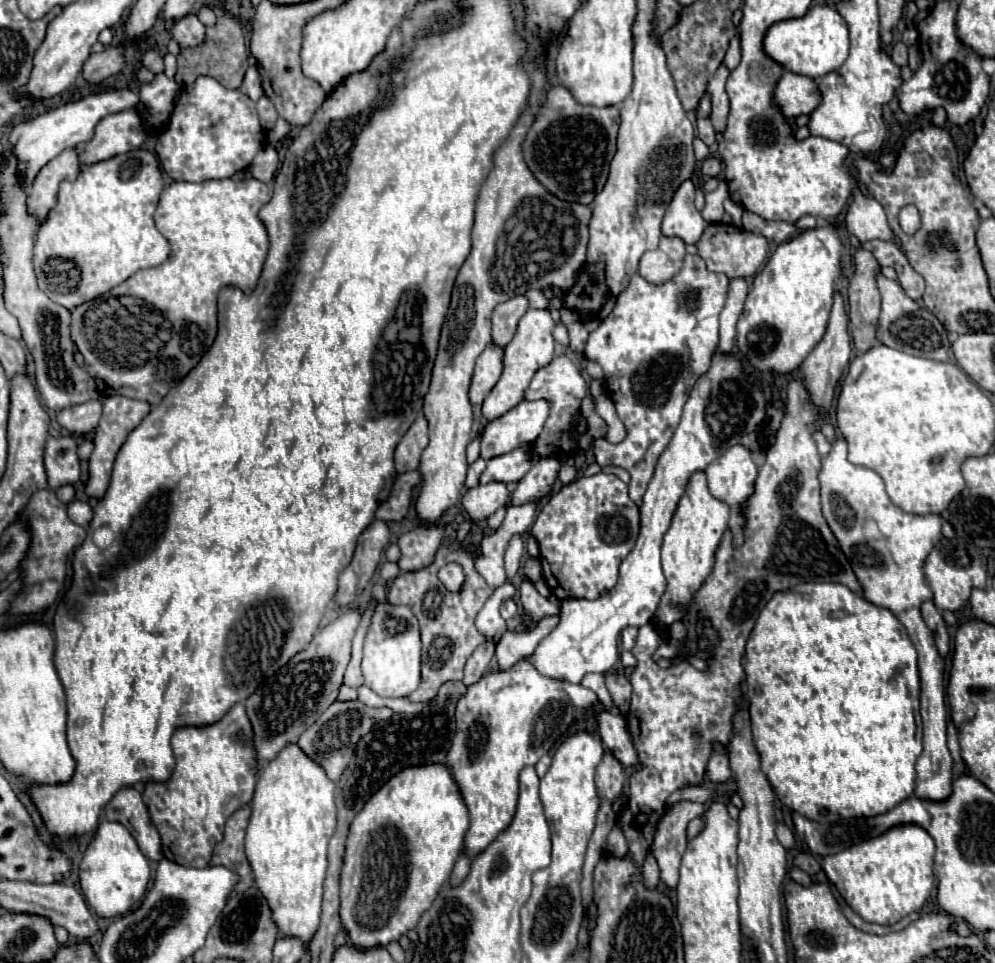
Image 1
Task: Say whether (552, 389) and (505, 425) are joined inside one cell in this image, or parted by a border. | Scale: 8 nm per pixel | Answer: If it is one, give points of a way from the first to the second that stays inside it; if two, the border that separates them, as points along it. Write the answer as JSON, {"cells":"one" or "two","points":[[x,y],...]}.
{"cells":"two","points":[[524,399],[537,400],[545,398],[551,404],[550,415],[546,420],[544,429],[532,445]]}

